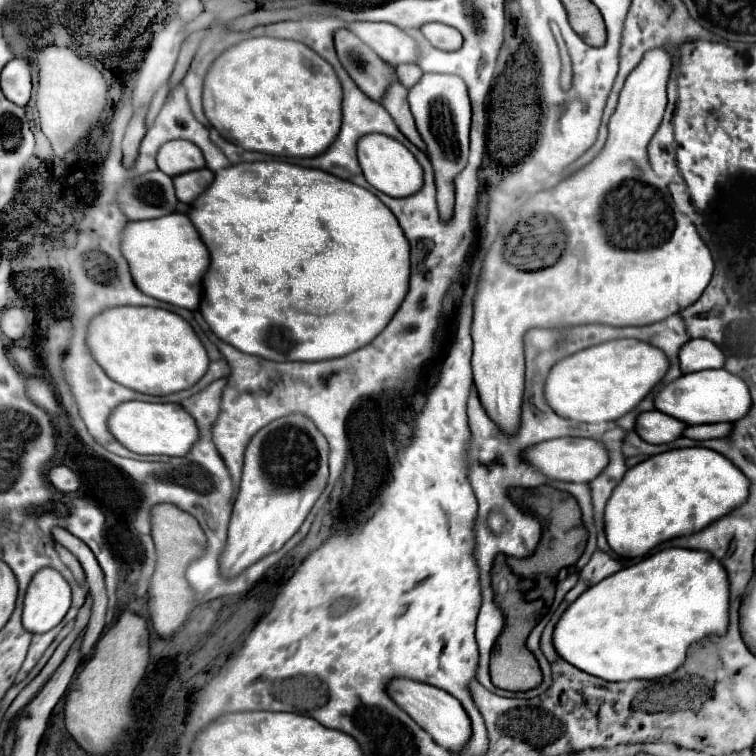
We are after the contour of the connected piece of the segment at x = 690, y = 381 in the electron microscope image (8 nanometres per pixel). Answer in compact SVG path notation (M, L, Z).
M708 369L700 373L682 375L676 381L664 385L654 397L654 407L660 413L676 417L686 425L720 423L720 421L734 423L748 413L750 405L752 405L752 399L746 383L740 377L728 373L726 369Z

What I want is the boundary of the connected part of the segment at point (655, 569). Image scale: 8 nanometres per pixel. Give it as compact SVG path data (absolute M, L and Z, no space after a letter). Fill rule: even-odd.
M680 547L660 549L636 565L620 569L616 575L588 587L554 625L552 643L556 653L580 671L604 681L656 679L676 671L686 649L706 635L724 635L728 627L728 575L724 567L706 551Z

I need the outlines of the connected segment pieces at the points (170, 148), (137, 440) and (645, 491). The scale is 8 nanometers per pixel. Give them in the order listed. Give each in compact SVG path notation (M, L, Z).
M174 139L174 141L166 141L156 155L156 163L158 169L164 171L166 175L180 175L186 171L194 171L194 169L202 169L204 163L204 155L202 151L184 139Z
M126 401L112 409L108 417L108 431L138 455L168 455L182 457L196 443L198 429L194 419L178 403L146 403L146 401Z
M672 449L660 455L652 455L646 461L630 467L622 481L614 487L610 499L606 501L604 509L604 533L610 549L620 557L644 557L648 551L652 551L656 545L682 537L692 535L712 521L720 519L722 515L728 515L728 511L740 507L748 499L748 479L738 469L732 467L732 463L726 457L720 457L712 449Z

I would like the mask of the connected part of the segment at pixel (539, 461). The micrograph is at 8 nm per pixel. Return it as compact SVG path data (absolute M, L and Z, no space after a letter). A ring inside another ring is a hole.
M562 437L544 443L536 443L522 453L522 459L532 465L538 473L556 479L556 481L570 481L570 483L590 483L608 463L608 455L602 443L594 439L578 439L578 437Z

